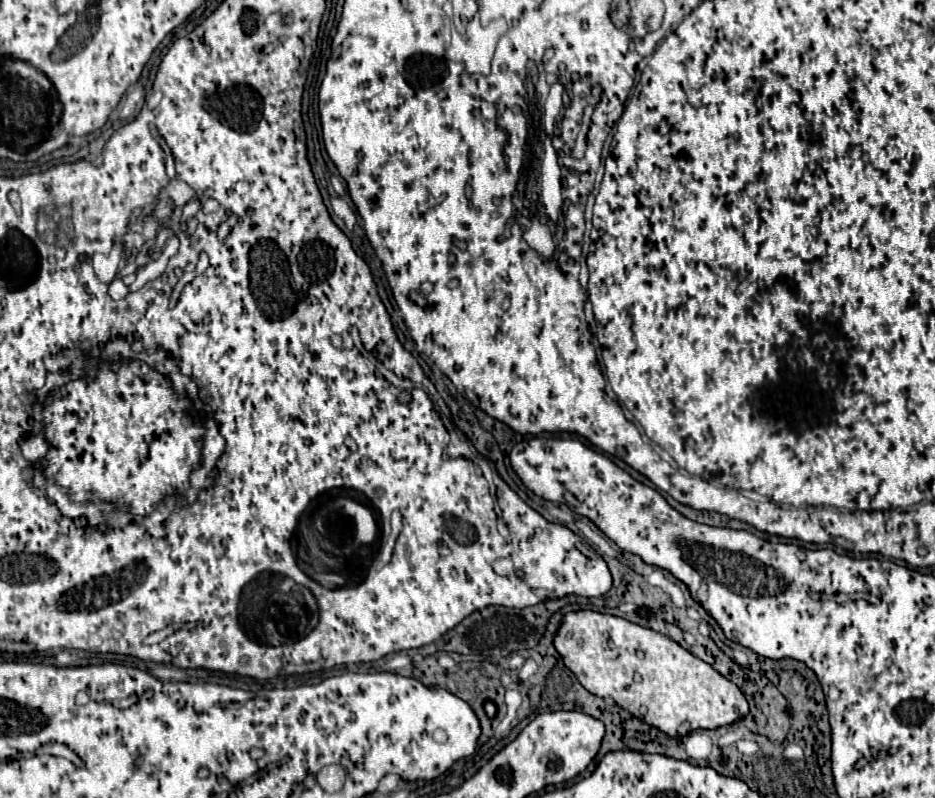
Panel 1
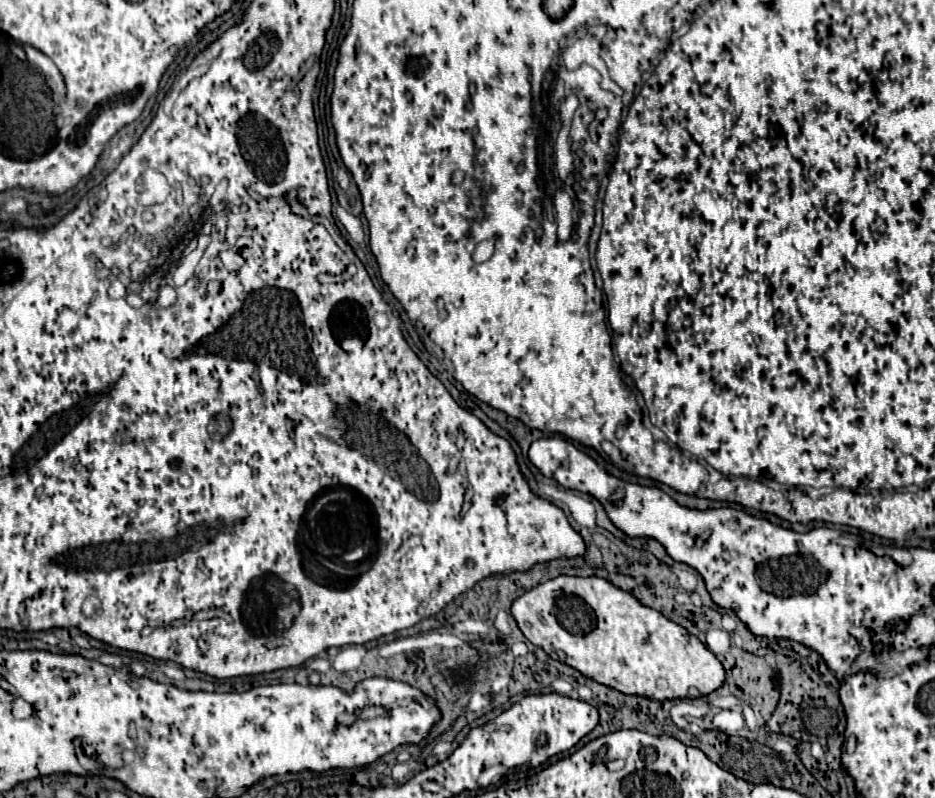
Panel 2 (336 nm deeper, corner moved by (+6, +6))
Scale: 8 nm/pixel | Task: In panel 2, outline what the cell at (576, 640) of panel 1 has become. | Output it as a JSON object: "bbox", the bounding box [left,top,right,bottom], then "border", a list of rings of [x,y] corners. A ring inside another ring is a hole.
{"bbox":[511,575,725,699],"border":[[[559,575],[525,591],[511,605],[511,615],[521,633],[549,657],[567,663],[581,675],[591,677],[627,695],[643,695],[649,699],[681,699],[703,697],[715,691],[725,681],[725,669],[719,659],[681,625],[663,617],[659,611],[645,607],[627,591],[621,591],[611,581],[601,577],[569,577]]]}

